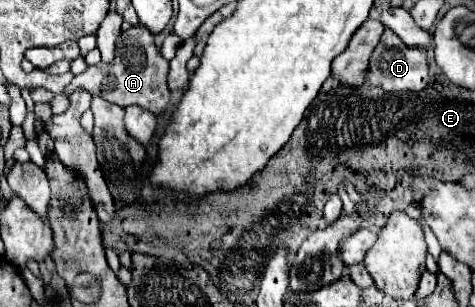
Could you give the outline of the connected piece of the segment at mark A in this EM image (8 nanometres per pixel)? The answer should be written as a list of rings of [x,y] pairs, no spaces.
[[[144,25],[130,27],[128,31],[122,31],[116,47],[116,59],[114,63],[98,63],[86,69],[86,73],[76,75],[72,83],[62,91],[62,95],[72,95],[74,91],[84,89],[90,95],[98,95],[110,103],[116,103],[120,107],[138,105],[146,111],[152,111],[154,115],[162,115],[170,109],[170,89],[168,89],[168,61],[158,53],[154,45],[154,35]]]

